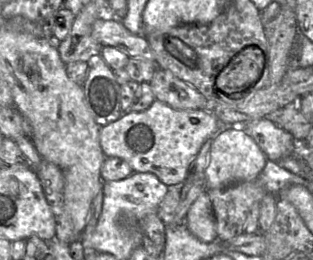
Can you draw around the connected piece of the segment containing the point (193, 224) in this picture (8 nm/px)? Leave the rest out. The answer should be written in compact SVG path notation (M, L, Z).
M203 191L191 205L185 219L188 230L199 240L210 243L217 240L216 220L211 199Z

